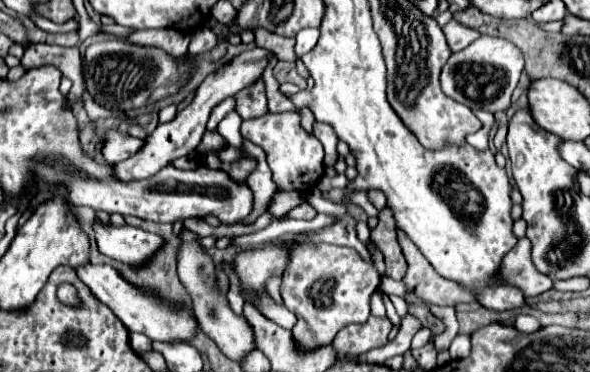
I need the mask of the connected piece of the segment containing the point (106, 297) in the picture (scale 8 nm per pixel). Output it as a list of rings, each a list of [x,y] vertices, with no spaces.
[[[85,265],[83,269],[77,269],[79,279],[97,295],[101,303],[105,303],[129,331],[137,331],[147,335],[153,341],[173,341],[173,339],[189,339],[195,333],[195,321],[189,311],[177,311],[161,301],[157,301],[151,293],[133,287],[125,279],[119,277],[119,273],[109,265]]]

